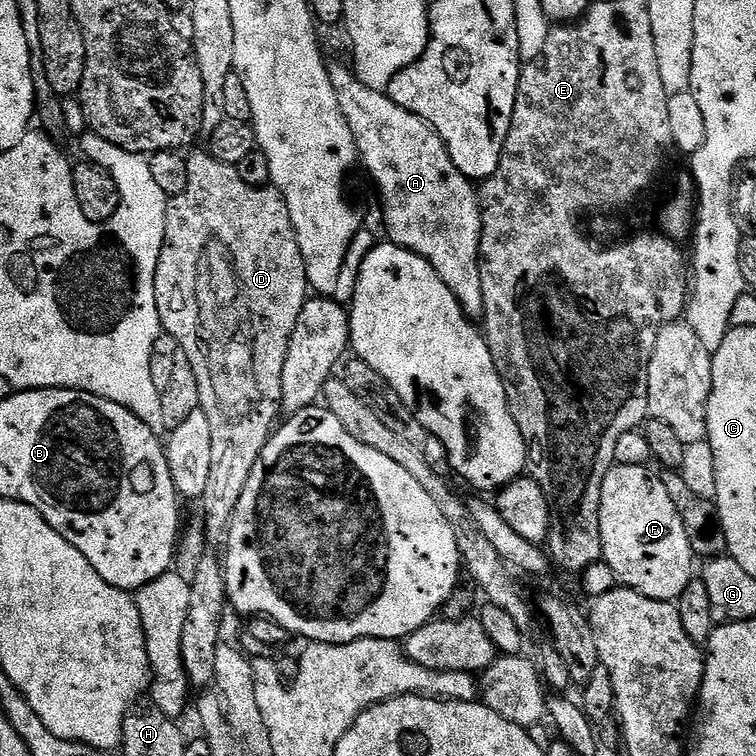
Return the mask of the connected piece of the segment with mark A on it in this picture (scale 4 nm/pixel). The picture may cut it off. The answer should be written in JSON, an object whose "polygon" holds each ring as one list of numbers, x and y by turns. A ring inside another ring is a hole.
{"polygon":[[329,63,328,77,330,78,330,84,334,86,334,94,338,94,338,106,342,106,342,114,350,126,350,134,354,134,359,163,362,168,364,164,365,170,372,175,372,180,376,183,377,190,380,191,380,204,384,207,384,224,388,227,387,239,393,244,402,246,406,250,426,258,426,262,430,262,430,266,434,266,438,278,442,278,442,282,446,282,446,286,450,286,450,290,458,298,464,313,469,318,483,317,484,303,482,302,482,274,480,273,480,197,473,181,464,176,462,170,458,170,458,166,454,166,442,138,428,125,428,121,418,118,414,114,410,114,410,110,398,106,398,102,394,102,388,97,387,91,370,90,370,86,366,86,349,65,347,68,344,64]]}

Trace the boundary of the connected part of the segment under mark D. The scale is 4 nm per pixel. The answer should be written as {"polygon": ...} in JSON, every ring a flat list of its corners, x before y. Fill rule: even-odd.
{"polygon":[[211,151,187,153,189,177,186,190,182,194,171,197,167,201,163,218,166,224,166,238,162,258,158,262,156,271,156,301,158,302,158,314,160,315,161,329,167,335,178,338,182,350,190,358,190,367,194,370,194,378,198,378,198,394,200,395,199,411,210,418,210,479,206,486,206,494,202,494,198,501,199,507,204,507,202,519,207,532,207,539,223,541,228,535,228,527,232,524,232,515,236,512,238,502,242,498,242,490,246,490,246,482,250,482,250,470,258,462,266,442,272,437,277,427,276,415,281,415,282,409,282,368,286,363,287,351,290,350,291,335,294,334,294,326,297,325,298,316,310,297,308,279,306,278,306,262,302,258,302,250,298,246,298,234,294,230,294,222,290,220,290,210,286,206,286,198,274,187,250,186,238,174,236,165,227,164,216,159]]}

